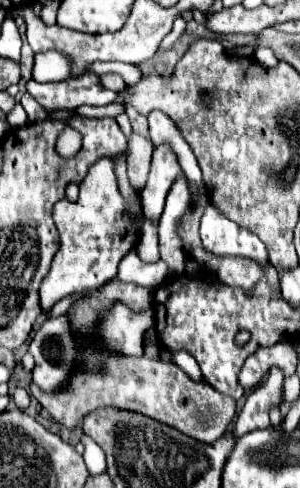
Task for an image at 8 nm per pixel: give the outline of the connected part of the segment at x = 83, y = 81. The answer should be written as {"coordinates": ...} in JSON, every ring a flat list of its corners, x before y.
{"coordinates":[[84,74,80,78,68,78,62,82,44,82,44,84,28,80,26,90,46,110,74,110,82,104,106,106,116,98,116,92,106,90,100,84,98,74]]}

